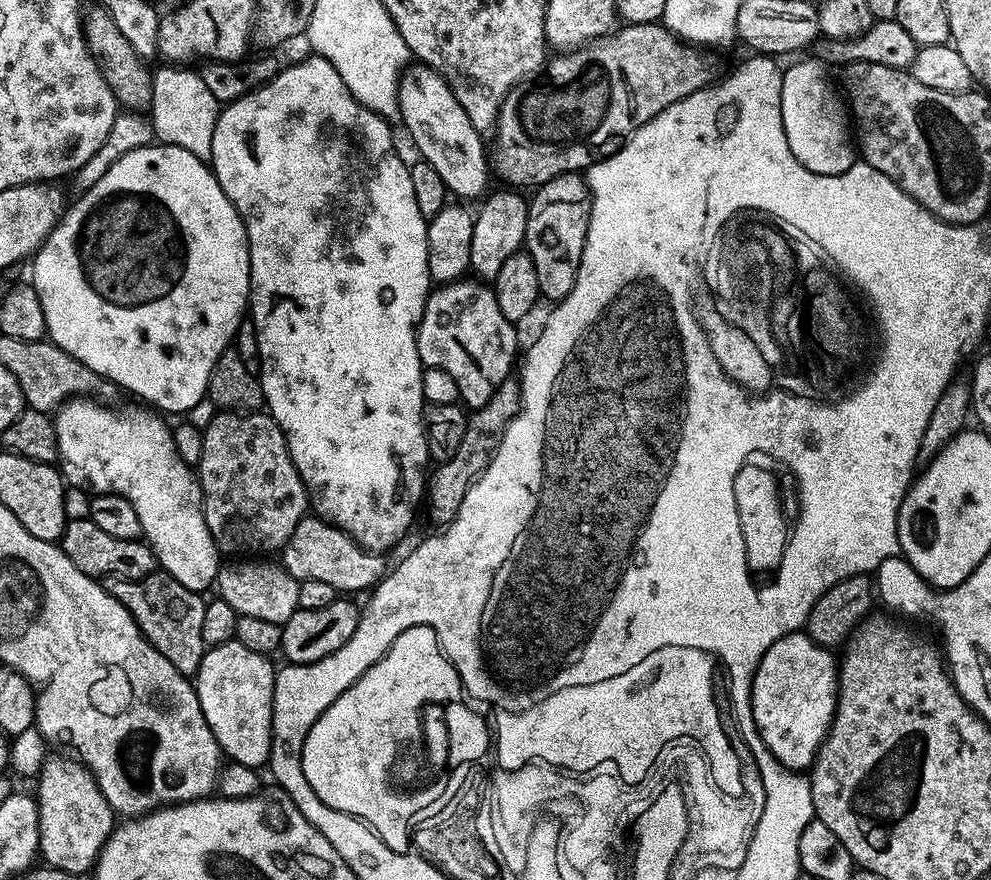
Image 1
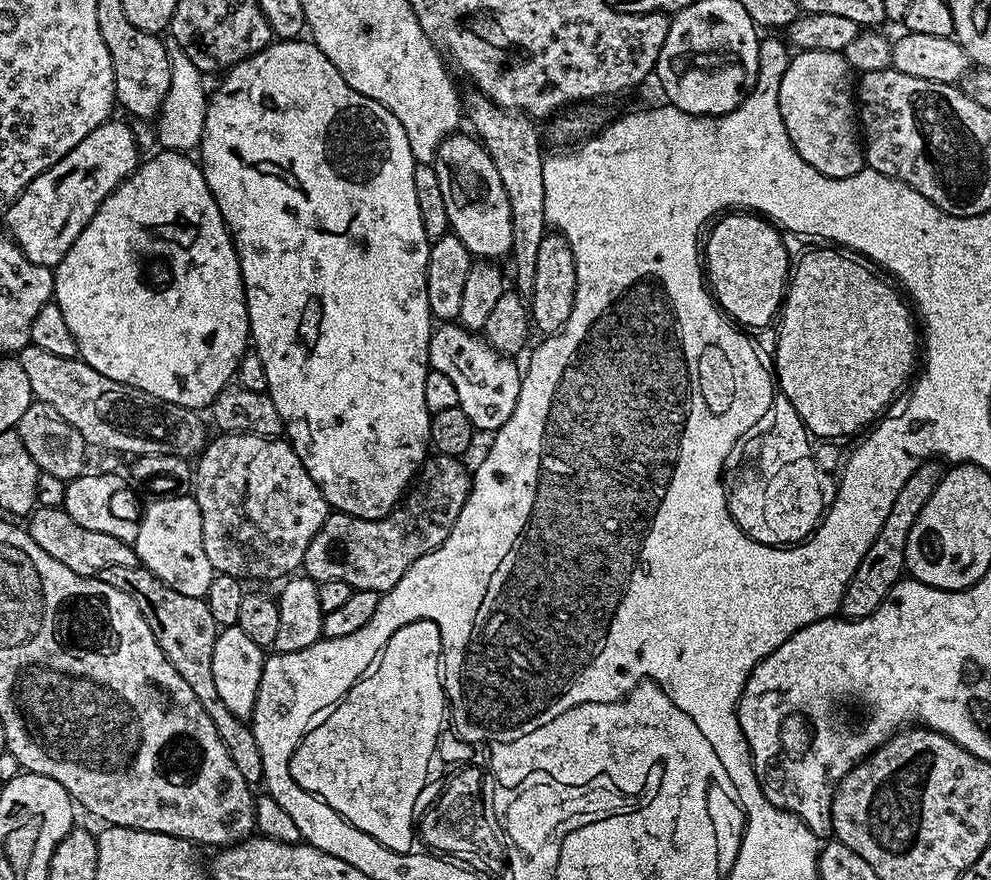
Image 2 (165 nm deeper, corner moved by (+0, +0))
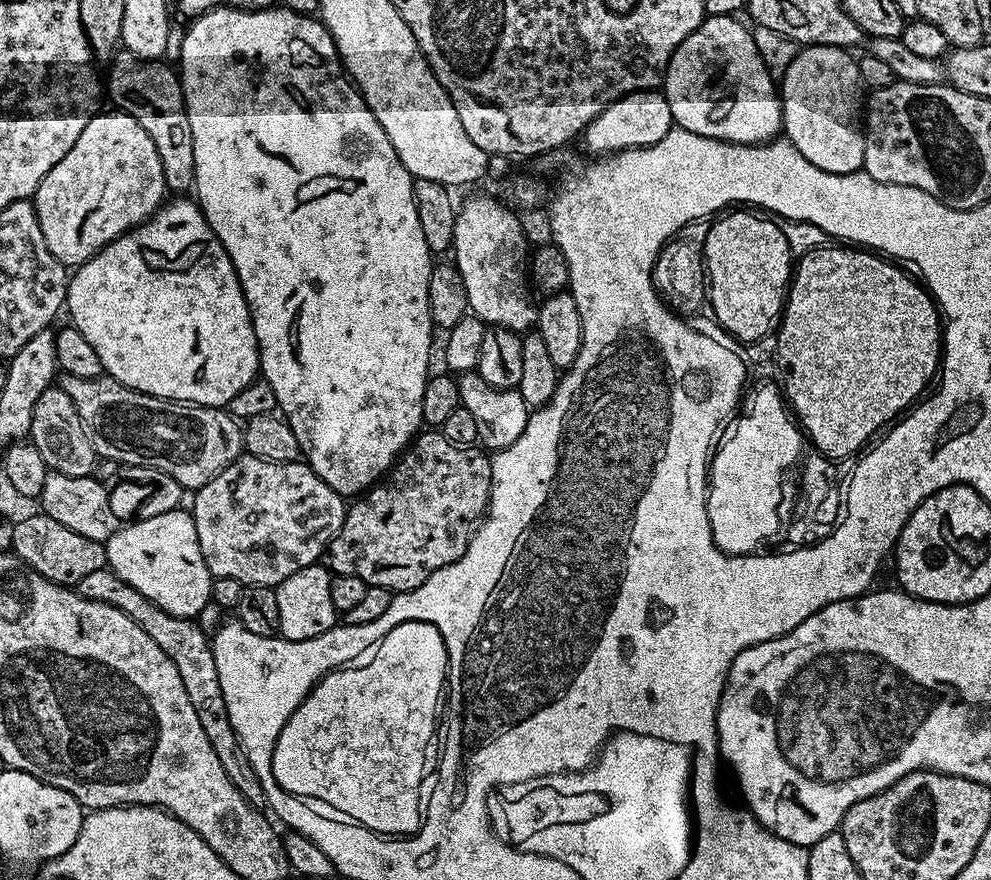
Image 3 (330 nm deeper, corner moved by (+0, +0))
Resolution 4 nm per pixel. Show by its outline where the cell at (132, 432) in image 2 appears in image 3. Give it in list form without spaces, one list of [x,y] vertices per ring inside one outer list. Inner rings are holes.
[[[107,374],[98,378],[61,375],[58,386],[70,394],[78,418],[82,418],[92,437],[97,457],[117,460],[117,465],[162,470],[185,490],[195,490],[206,486],[210,478],[242,454],[244,433],[241,425],[224,408],[163,400],[134,390]]]

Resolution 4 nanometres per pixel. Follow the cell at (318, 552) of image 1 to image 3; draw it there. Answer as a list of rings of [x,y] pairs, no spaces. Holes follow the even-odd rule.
[[[440,430],[421,431],[416,439],[404,449],[402,455],[392,465],[387,475],[373,484],[367,492],[363,493],[359,498],[353,499],[347,505],[342,526],[338,530],[336,537],[328,544],[326,553],[327,567],[335,574],[358,574],[358,578],[362,578],[362,582],[366,582],[374,588],[388,588],[393,594],[414,590],[418,586],[422,586],[422,582],[426,582],[426,578],[430,578],[430,574],[434,574],[454,562],[458,562],[458,558],[462,558],[462,554],[466,554],[466,546],[470,542],[473,532],[477,531],[480,521],[484,518],[484,513],[488,510],[488,499],[491,493],[492,461],[487,451],[481,450],[476,446],[459,448],[457,444],[447,440],[443,431]]]

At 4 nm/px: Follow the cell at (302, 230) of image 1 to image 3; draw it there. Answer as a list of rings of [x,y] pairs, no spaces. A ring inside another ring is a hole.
[[[283,6],[257,8],[255,10],[247,8],[212,8],[209,12],[203,12],[201,16],[195,17],[185,27],[184,37],[182,38],[181,56],[178,61],[178,75],[180,77],[180,85],[184,91],[186,114],[190,122],[190,138],[194,142],[194,174],[196,175],[194,199],[200,205],[200,209],[210,226],[210,230],[214,230],[214,234],[218,238],[218,242],[222,242],[226,254],[230,254],[230,262],[238,274],[238,282],[242,286],[242,294],[248,303],[250,318],[254,326],[256,347],[260,349],[260,372],[262,373],[262,379],[270,382],[270,386],[274,390],[274,398],[278,405],[279,415],[287,420],[290,430],[294,430],[294,438],[298,438],[298,446],[300,447],[303,459],[318,474],[318,478],[322,478],[322,482],[330,485],[339,496],[345,498],[359,497],[361,494],[367,492],[373,484],[377,483],[391,469],[404,449],[416,439],[424,424],[420,392],[426,390],[426,382],[430,375],[428,363],[432,360],[432,332],[434,333],[434,325],[432,323],[432,315],[430,314],[428,291],[430,290],[430,274],[434,267],[434,254],[426,246],[426,238],[422,234],[422,226],[418,222],[418,206],[414,206],[414,190],[412,189],[414,178],[406,170],[406,166],[402,166],[402,162],[398,158],[398,154],[394,150],[390,138],[386,138],[386,130],[382,130],[378,118],[374,118],[374,114],[368,109],[366,102],[360,97],[359,92],[356,91],[351,79],[345,75],[344,65],[341,64],[340,55],[334,46],[334,38],[328,33],[328,27],[317,19],[315,15],[303,12],[291,12],[289,8]]]

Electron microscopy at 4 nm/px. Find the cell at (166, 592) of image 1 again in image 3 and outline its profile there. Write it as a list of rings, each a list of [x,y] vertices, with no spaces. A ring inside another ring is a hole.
[[[107,566],[102,570],[93,570],[91,574],[85,574],[74,585],[74,590],[82,598],[90,598],[90,602],[106,602],[106,606],[114,606],[118,610],[122,610],[122,614],[126,614],[131,620],[138,622],[138,626],[142,626],[142,630],[146,630],[146,634],[150,634],[150,638],[154,638],[154,642],[158,642],[158,646],[171,658],[174,666],[178,666],[178,675],[182,678],[182,686],[186,686],[190,706],[194,706],[194,714],[198,714],[198,722],[202,722],[202,730],[206,730],[206,738],[210,738],[210,746],[214,746],[214,754],[218,754],[218,762],[222,762],[230,782],[234,782],[234,786],[244,795],[246,802],[250,802],[250,806],[261,810],[267,809],[266,790],[262,790],[262,782],[258,778],[258,774],[254,774],[254,766],[250,766],[248,756],[244,753],[244,745],[236,737],[236,731],[230,726],[226,702],[222,698],[222,682],[218,682],[218,666],[214,666],[214,654],[209,633],[204,633],[196,625],[195,619],[166,614],[166,610],[154,606],[154,602],[147,600],[143,594],[134,590],[126,582],[122,582],[122,578],[118,578],[118,574],[114,574]]]

